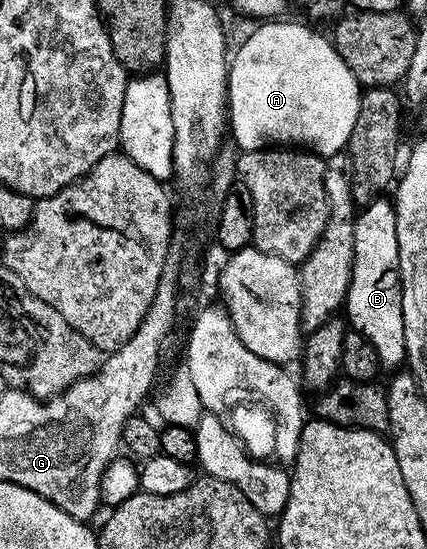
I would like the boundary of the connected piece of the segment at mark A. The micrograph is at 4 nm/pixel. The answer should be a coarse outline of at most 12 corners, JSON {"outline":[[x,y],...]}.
{"outline":[[266,20],[229,63],[239,151],[343,153],[363,91],[333,41]]}

